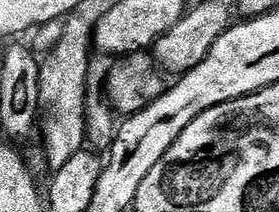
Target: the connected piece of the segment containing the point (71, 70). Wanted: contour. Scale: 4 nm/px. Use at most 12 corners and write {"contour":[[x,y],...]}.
{"contour":[[70,16],[39,65],[50,164],[87,145],[92,26]]}

